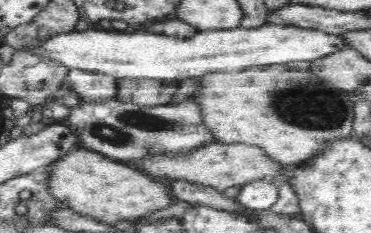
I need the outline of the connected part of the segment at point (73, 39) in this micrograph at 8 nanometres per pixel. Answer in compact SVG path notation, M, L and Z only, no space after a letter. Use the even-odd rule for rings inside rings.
M268 23L252 29L240 26L230 29L199 30L194 36L187 39L176 35L150 32L146 29L132 29L126 32L118 30L113 32L104 29L88 29L82 32L75 30L70 34L60 34L52 39L40 49L32 49L33 52L50 55L50 57L66 63L66 66L71 69L100 71L120 78L151 78L158 81L201 77L214 71L237 71L250 66L260 66L260 64L282 64L282 62L294 62L295 60L310 62L335 54L347 45L340 35L330 34L314 26L300 27L294 24L276 23Z

